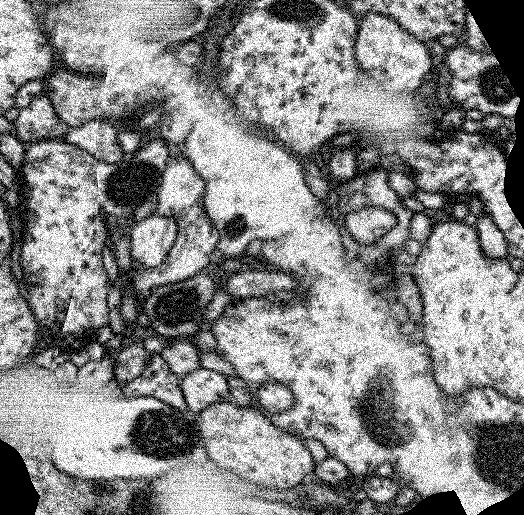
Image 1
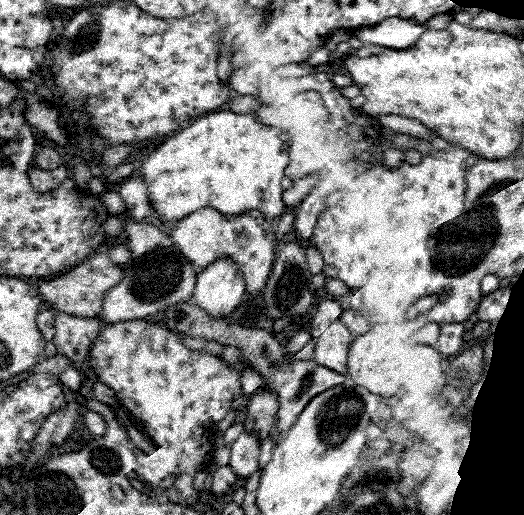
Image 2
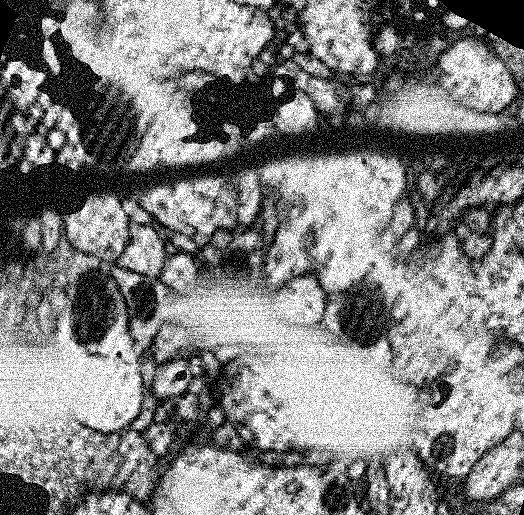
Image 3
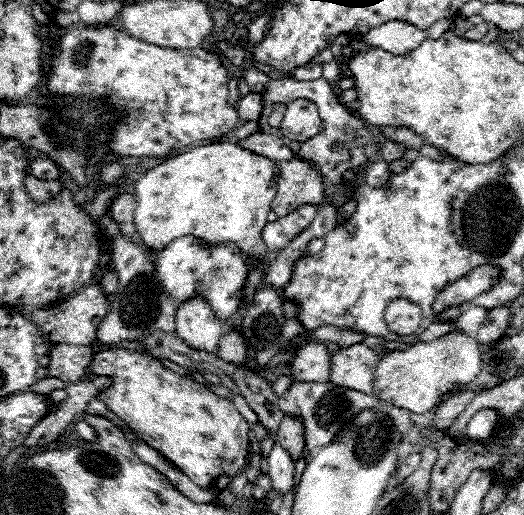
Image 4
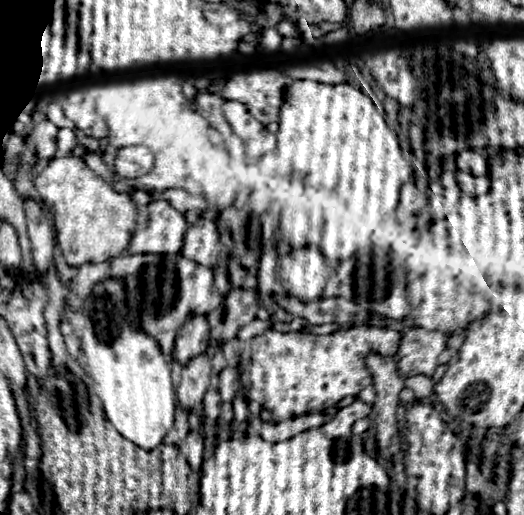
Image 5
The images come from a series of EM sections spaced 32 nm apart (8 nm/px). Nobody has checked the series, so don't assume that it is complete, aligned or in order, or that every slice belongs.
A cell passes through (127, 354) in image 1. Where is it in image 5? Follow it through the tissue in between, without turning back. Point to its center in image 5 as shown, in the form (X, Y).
(194, 336)

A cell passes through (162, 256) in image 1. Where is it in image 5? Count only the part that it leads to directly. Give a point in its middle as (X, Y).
(304, 275)

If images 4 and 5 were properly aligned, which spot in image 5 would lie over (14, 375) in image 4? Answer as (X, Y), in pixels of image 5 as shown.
(459, 383)

